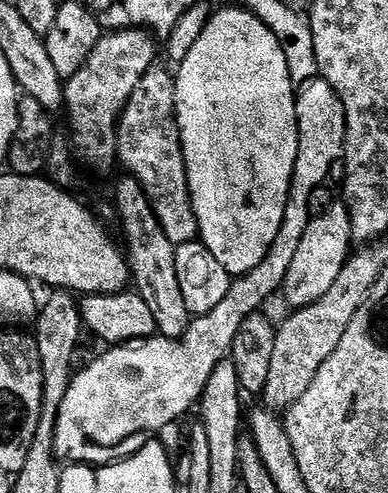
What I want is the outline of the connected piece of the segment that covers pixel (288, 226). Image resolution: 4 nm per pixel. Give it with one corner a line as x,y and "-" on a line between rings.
321,76
313,82
306,83
296,94
296,120
298,121
298,151
296,164
292,172
292,184
288,192
288,204
284,208
284,220
280,223
280,232
276,232
276,240
272,240
272,248
268,248
268,256
252,268
252,272
235,277
230,284
230,291
212,312
200,314
190,319
190,326
180,340
155,336
141,338
131,342
111,345
99,358
94,358
86,367
79,369
68,384
68,393
64,396
64,404
60,404
60,412
56,416
56,432
54,433
54,457
62,464
82,464
93,456
93,450
99,446
102,450
110,450
117,442
126,442
133,434
146,434
164,428
164,424
172,424
182,420
190,409
199,405
204,388
208,384
208,376
216,372
219,364
231,357
236,340
236,332
240,332
240,324
248,320
248,316
259,313
269,297
281,291
284,276
288,276
288,268
300,248
300,240
304,240
304,232
308,232
308,224
312,217
310,201
314,193
326,182
326,177
334,170
334,165
341,163
346,149
346,109
340,96

